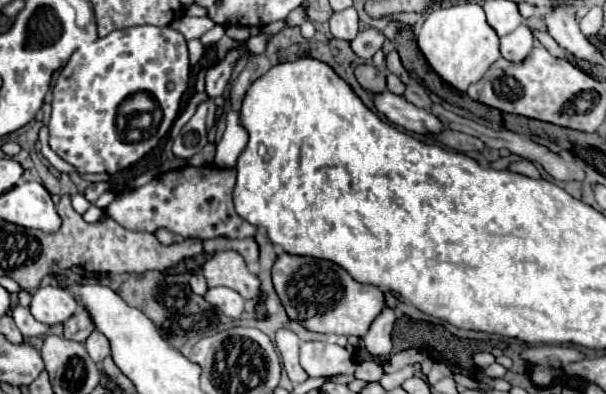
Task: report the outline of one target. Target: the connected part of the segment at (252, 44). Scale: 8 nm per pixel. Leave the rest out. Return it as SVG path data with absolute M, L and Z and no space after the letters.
M261 33L261 35L257 35L257 37L249 37L247 39L247 51L251 51L251 53L263 53L263 49L265 49L265 45L267 45L267 35L265 33Z

